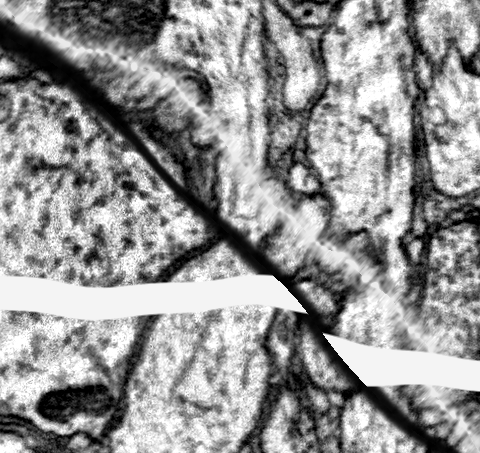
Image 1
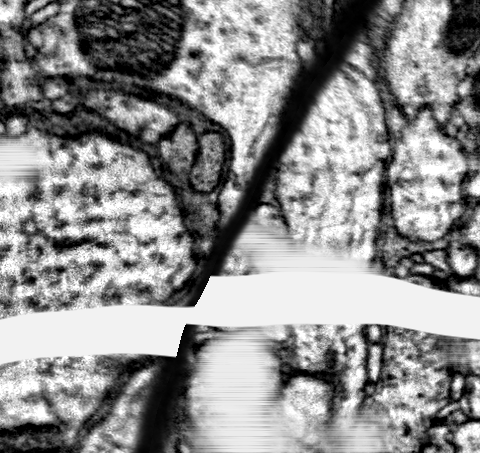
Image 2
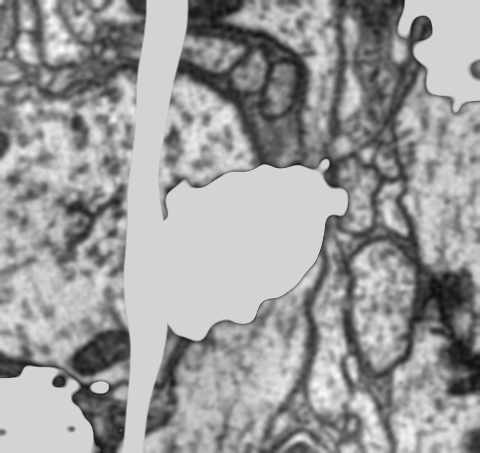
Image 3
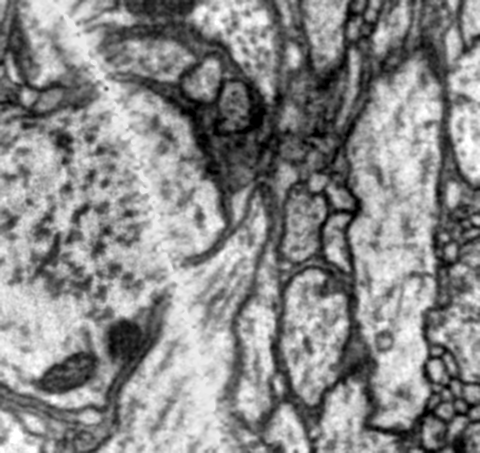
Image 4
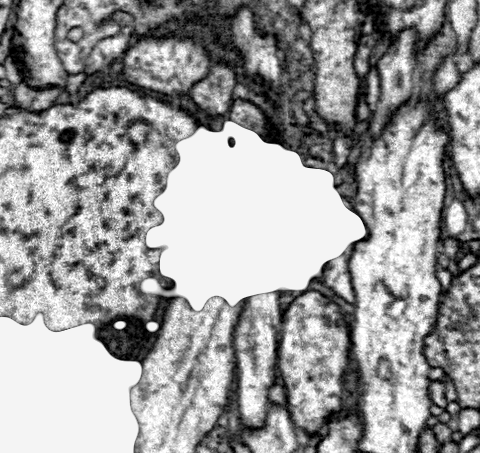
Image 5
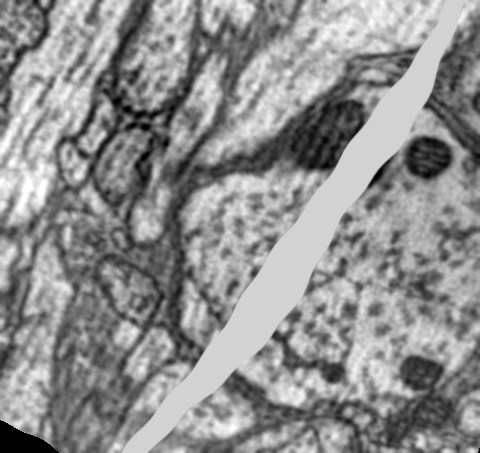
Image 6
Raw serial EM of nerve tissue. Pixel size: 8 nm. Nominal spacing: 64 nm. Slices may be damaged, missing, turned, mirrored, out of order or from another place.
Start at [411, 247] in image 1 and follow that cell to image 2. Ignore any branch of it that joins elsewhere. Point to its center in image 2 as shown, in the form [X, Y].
[374, 333]

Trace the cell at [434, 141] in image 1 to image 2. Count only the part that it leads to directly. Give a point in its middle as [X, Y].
[425, 207]

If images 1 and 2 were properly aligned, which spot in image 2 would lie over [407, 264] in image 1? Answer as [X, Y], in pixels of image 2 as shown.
[363, 355]

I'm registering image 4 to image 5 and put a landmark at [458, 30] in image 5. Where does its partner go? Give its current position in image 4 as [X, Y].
[449, 3]

